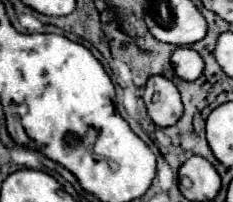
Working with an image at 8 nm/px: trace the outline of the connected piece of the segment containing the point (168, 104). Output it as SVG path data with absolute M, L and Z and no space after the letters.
M154 75L146 83L144 103L150 119L158 127L176 125L182 117L182 101L176 85L164 75Z

